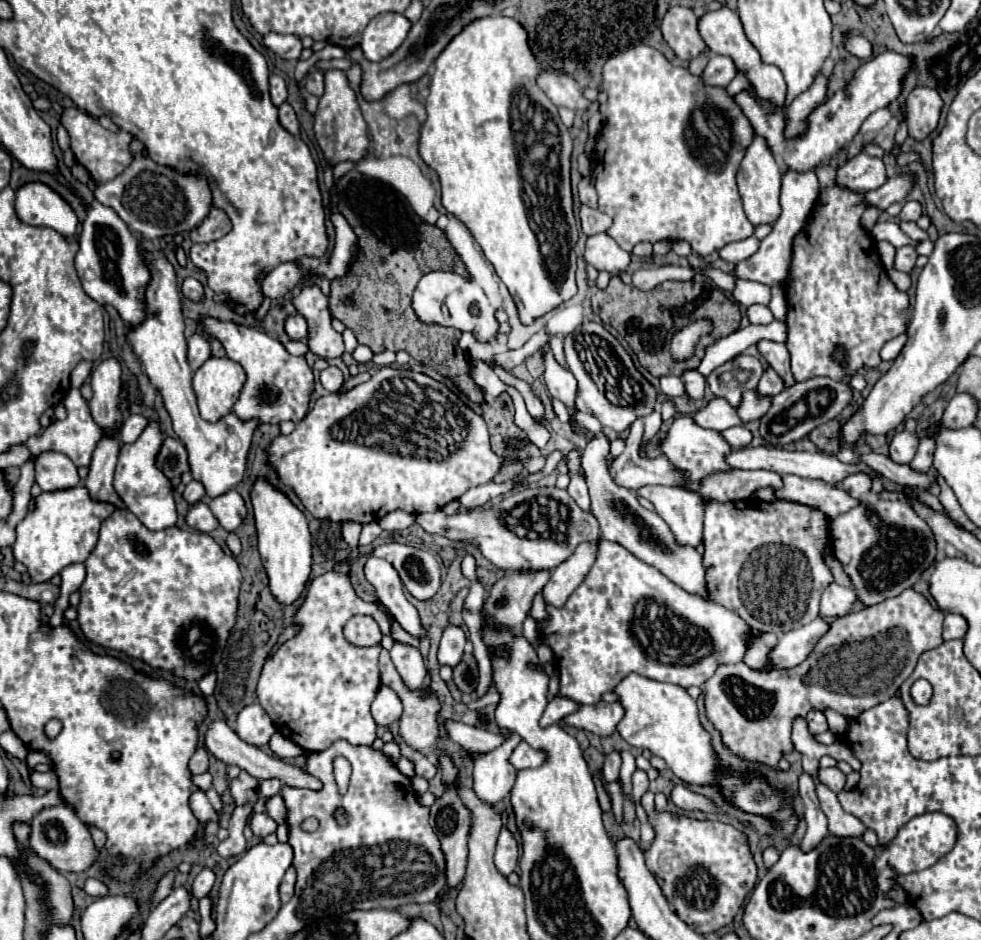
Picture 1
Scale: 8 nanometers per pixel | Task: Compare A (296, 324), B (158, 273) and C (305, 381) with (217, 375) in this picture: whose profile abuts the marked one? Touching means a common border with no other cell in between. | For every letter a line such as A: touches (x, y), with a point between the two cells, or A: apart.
A: apart
B: touches (198, 408)
C: touches (243, 383)

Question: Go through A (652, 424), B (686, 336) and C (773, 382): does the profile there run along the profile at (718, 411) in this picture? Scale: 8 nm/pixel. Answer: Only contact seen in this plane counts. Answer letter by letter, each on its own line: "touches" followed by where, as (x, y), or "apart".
A: apart
B: apart
C: apart

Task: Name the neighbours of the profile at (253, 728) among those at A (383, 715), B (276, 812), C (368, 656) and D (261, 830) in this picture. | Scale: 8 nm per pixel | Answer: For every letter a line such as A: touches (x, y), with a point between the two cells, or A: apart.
A: apart
B: apart
C: touches (268, 715)
D: apart

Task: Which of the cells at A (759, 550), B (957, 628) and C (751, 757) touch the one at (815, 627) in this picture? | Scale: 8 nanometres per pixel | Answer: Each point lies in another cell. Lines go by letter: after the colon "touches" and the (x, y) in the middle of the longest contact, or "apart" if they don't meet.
A: touches (800, 626)
B: apart
C: touches (802, 660)

